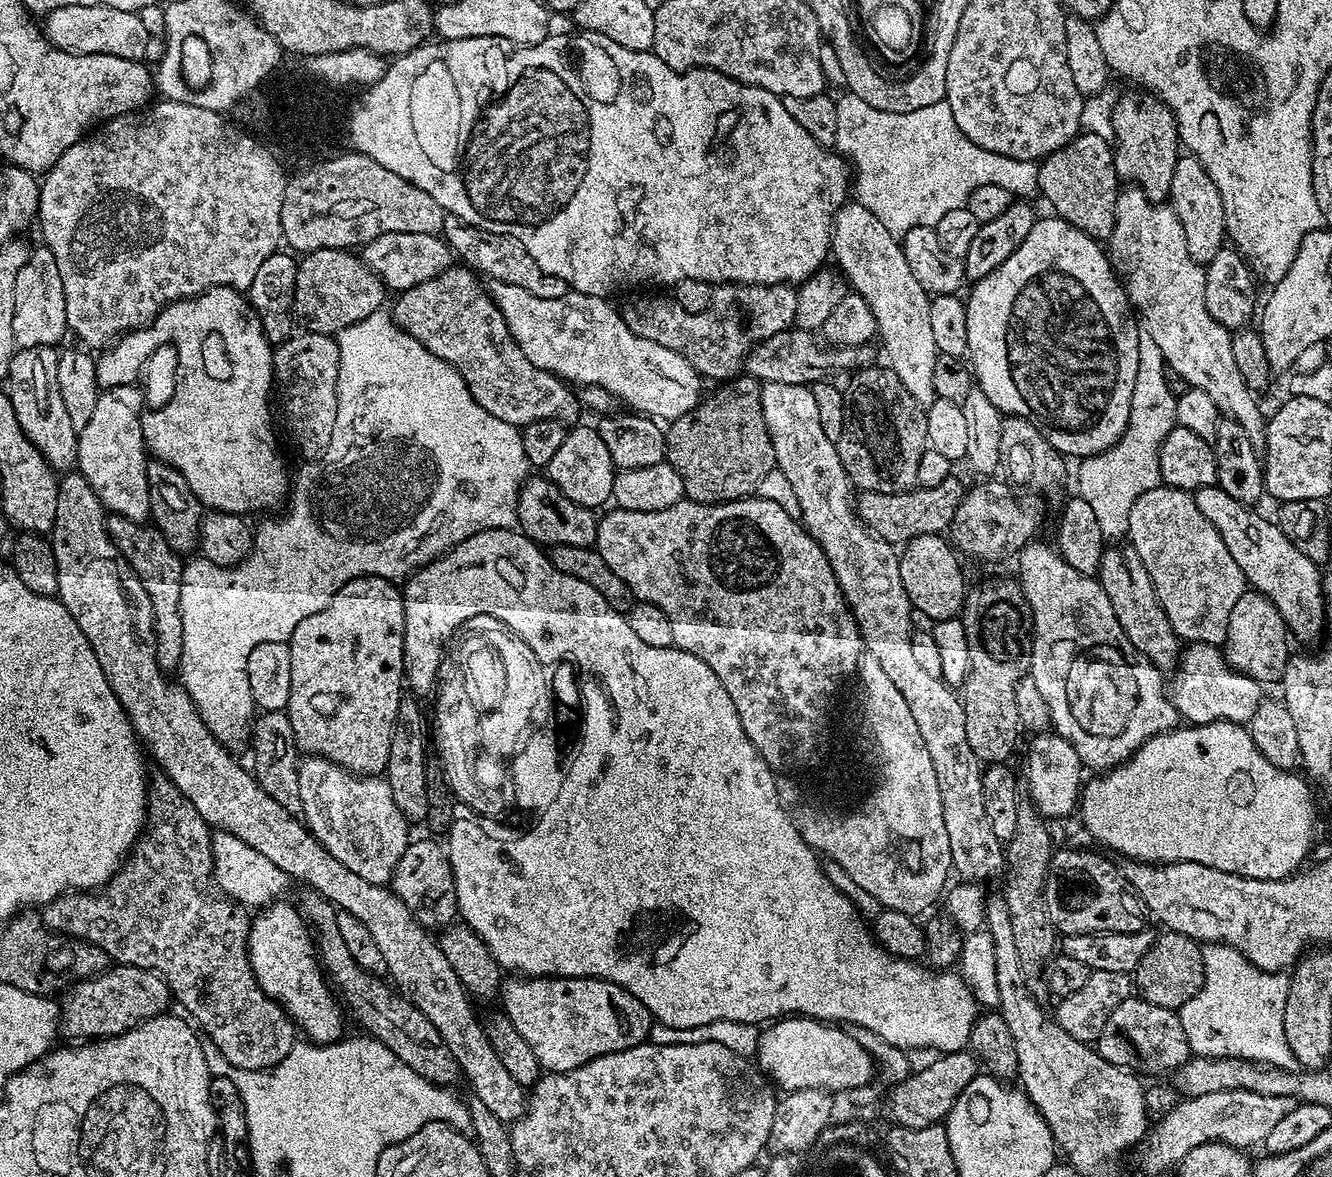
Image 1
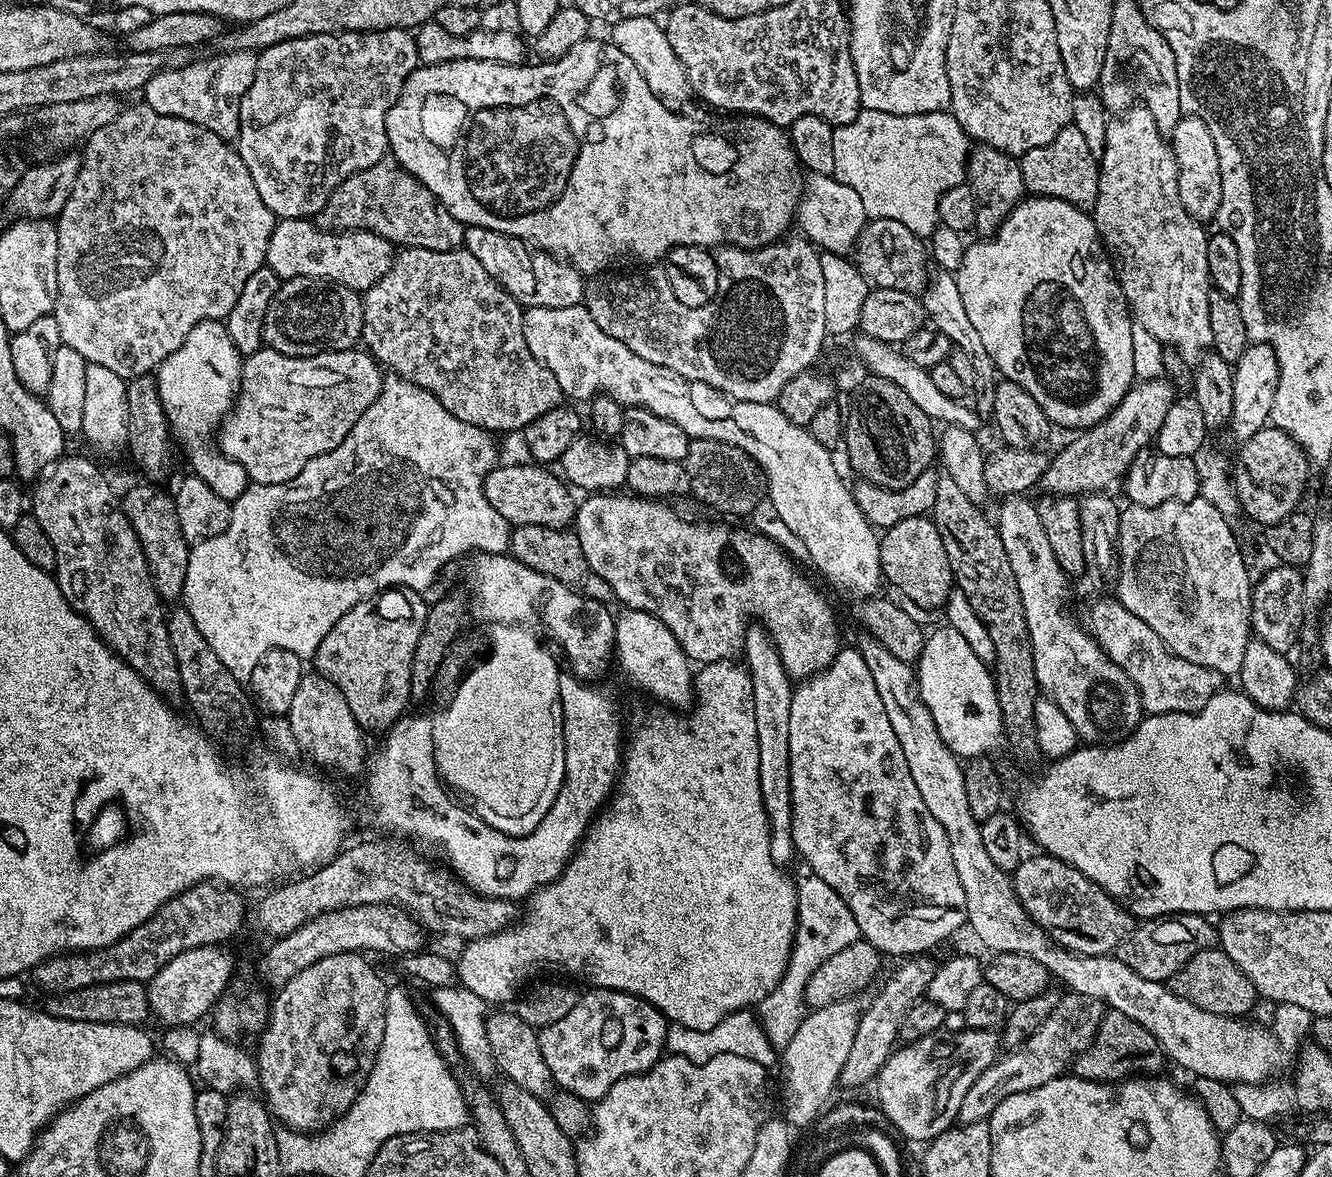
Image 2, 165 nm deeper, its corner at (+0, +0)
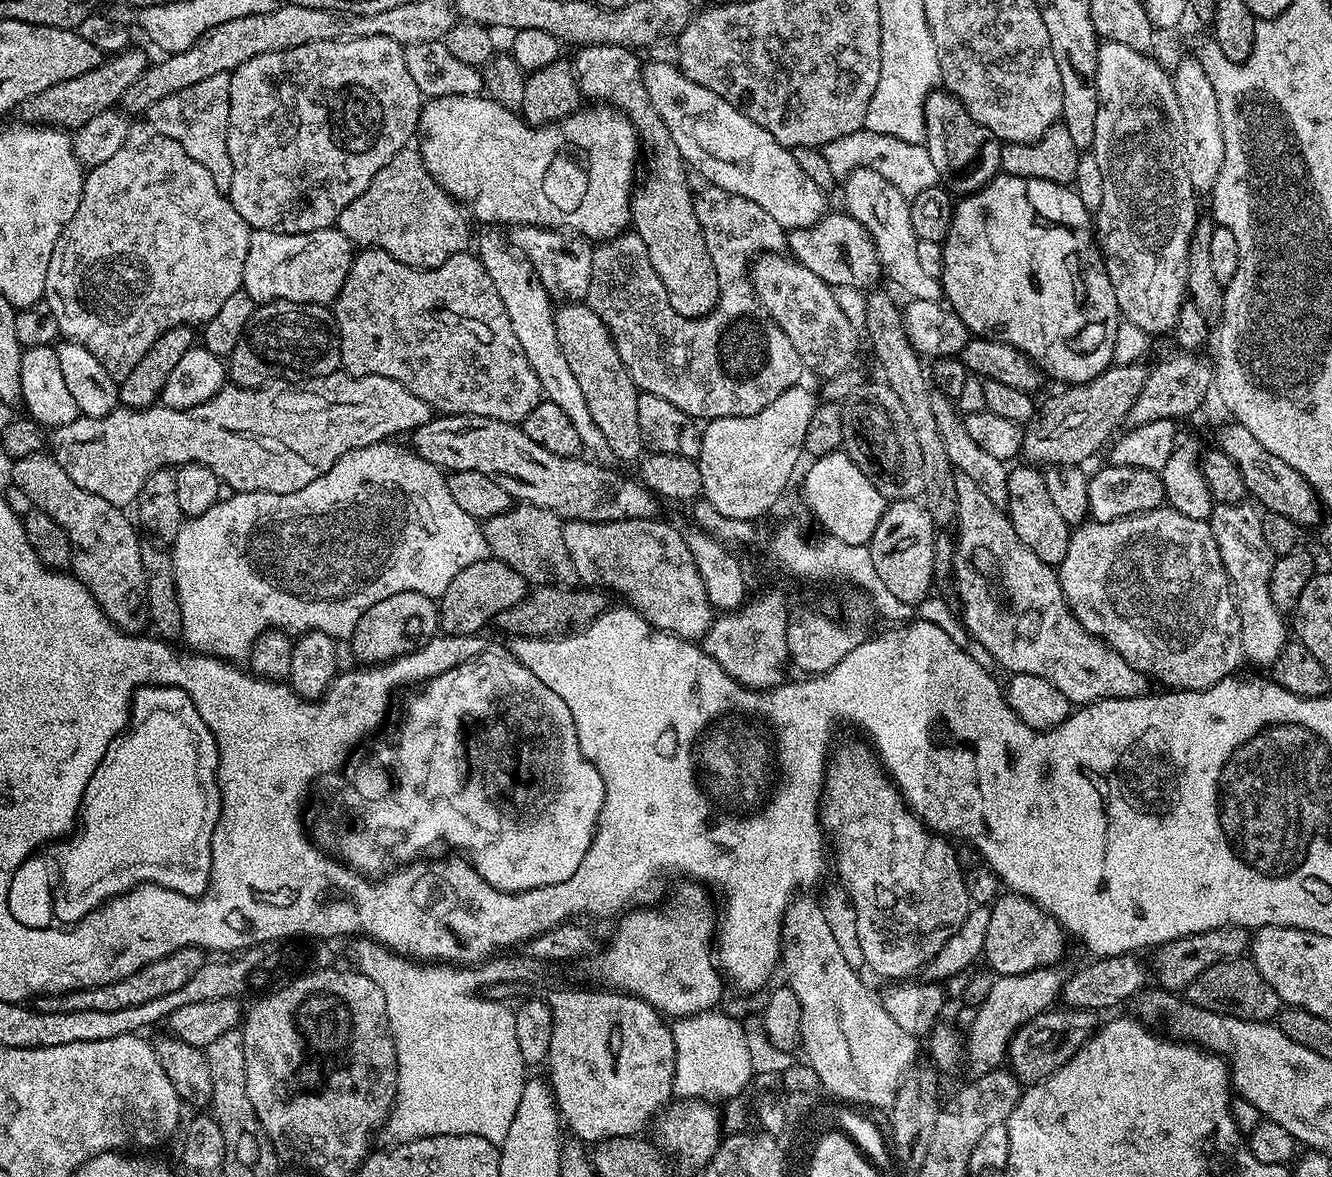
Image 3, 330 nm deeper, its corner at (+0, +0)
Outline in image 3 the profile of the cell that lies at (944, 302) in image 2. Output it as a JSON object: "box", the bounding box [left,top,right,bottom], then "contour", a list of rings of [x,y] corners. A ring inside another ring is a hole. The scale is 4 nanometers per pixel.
{"box":[843,168,942,300],"contour":[[[856,168],[843,177],[844,205],[843,211],[853,216],[860,227],[868,233],[870,243],[876,249],[883,275],[888,276],[905,292],[905,297],[913,300],[940,300],[942,285],[935,276],[926,274],[918,263],[918,246],[914,226],[910,226],[909,197],[900,193],[898,186],[886,182],[882,174],[869,168]]]}

